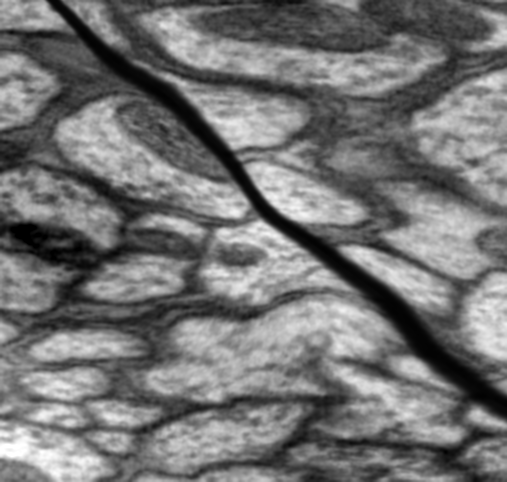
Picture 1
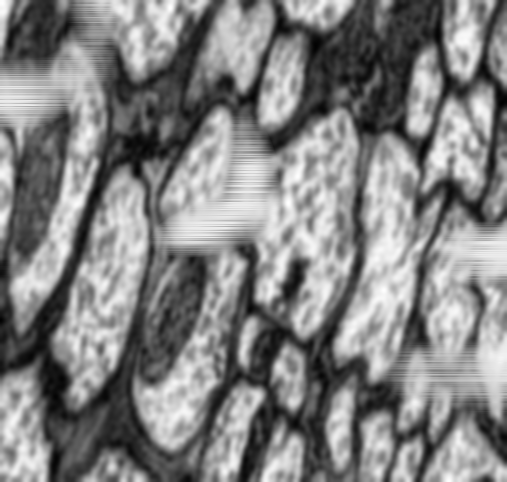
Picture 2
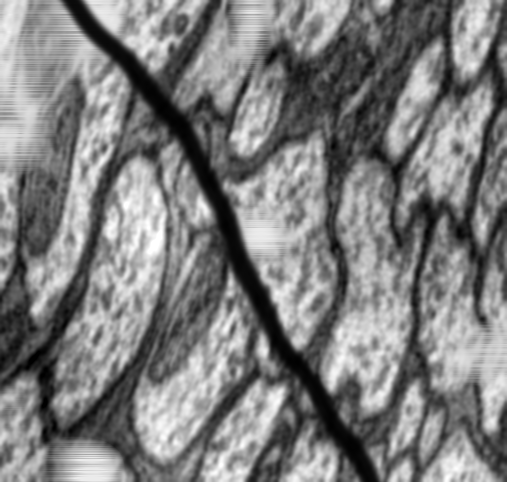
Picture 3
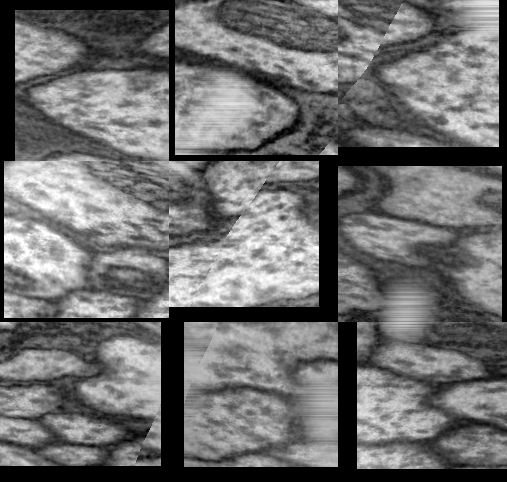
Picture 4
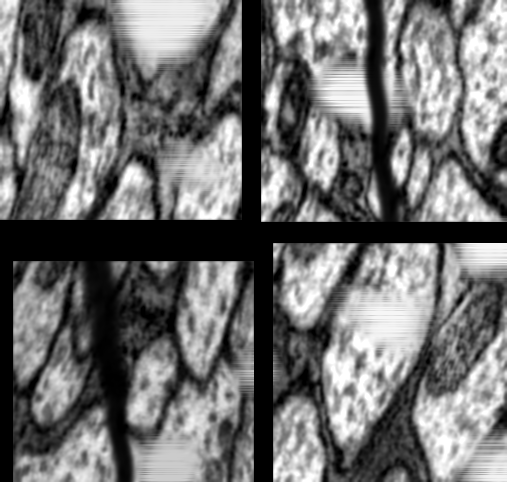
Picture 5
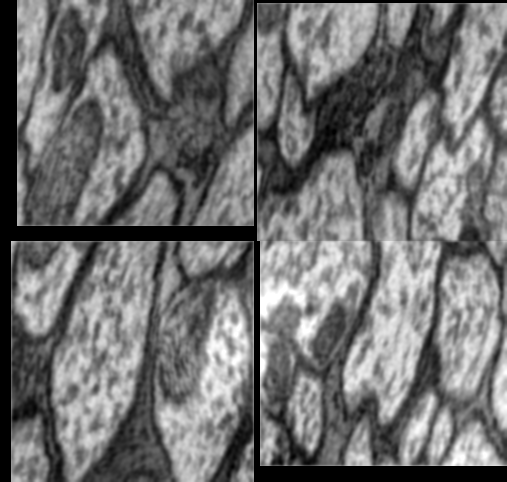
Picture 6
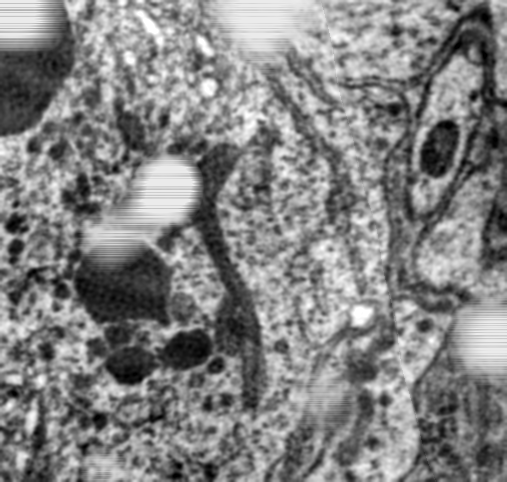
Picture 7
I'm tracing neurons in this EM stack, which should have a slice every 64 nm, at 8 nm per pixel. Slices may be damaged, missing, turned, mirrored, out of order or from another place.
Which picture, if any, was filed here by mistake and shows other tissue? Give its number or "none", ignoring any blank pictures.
7

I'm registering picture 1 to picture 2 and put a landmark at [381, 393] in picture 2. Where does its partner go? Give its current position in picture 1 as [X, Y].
[114, 384]

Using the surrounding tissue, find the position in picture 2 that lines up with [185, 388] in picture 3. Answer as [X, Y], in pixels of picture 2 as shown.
[182, 392]

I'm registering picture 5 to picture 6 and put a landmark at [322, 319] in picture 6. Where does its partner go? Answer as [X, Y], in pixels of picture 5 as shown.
[337, 57]

